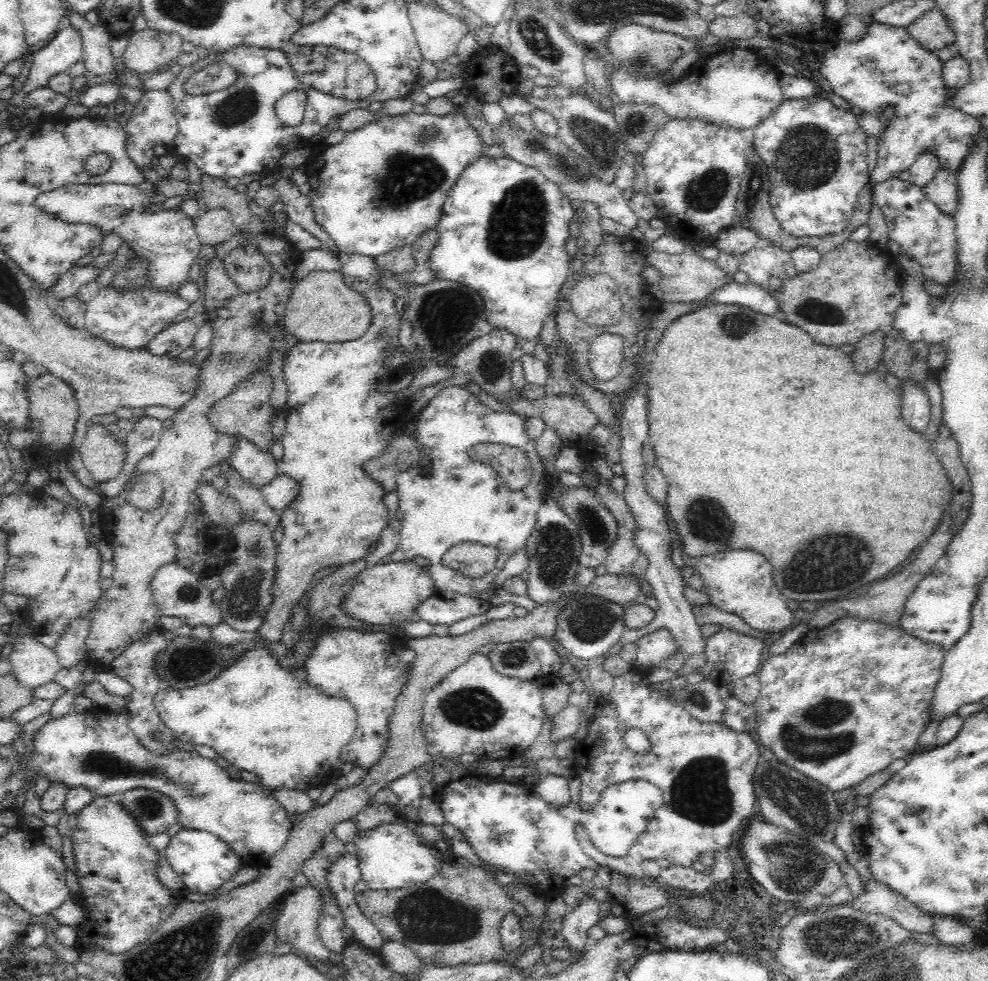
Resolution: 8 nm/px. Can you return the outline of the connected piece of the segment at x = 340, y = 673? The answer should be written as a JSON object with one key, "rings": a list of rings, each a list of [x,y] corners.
{"rings":[[[311,622],[305,626],[305,630],[308,631],[308,633],[312,633],[312,638],[310,638],[310,643],[312,643],[312,646],[310,647],[312,647],[312,650],[310,650],[310,652],[308,652],[308,656],[306,656],[305,666],[303,669],[308,675],[306,683],[310,686],[310,688],[314,688],[316,691],[320,691],[320,693],[324,693],[329,697],[347,700],[352,703],[352,706],[356,711],[357,727],[352,740],[347,742],[347,744],[344,745],[344,748],[342,748],[340,761],[342,763],[351,762],[354,765],[367,770],[371,769],[383,757],[387,742],[389,741],[389,720],[392,716],[393,710],[395,709],[396,699],[403,693],[405,684],[408,682],[408,678],[411,678],[412,676],[412,668],[414,668],[414,662],[416,662],[416,653],[411,648],[407,647],[404,638],[398,636],[393,637],[384,631],[368,632],[367,630],[360,630],[356,628],[341,628],[341,626],[340,628],[325,628],[325,626],[321,626],[321,624],[320,626],[315,626],[315,624],[311,624]]]}

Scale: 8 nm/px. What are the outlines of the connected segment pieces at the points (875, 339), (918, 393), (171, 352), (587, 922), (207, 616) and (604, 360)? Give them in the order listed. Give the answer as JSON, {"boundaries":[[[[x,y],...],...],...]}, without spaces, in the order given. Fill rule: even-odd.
{"boundaries":[[[[874,332],[864,335],[856,344],[851,356],[853,364],[860,374],[876,372],[883,360],[885,334]]],[[[910,379],[903,382],[901,395],[902,416],[912,426],[912,430],[926,432],[930,424],[930,399],[924,389],[914,385]]],[[[183,320],[166,327],[147,345],[153,355],[179,357],[184,350],[194,346],[199,327],[190,320]]],[[[588,891],[570,912],[564,914],[561,930],[569,950],[584,950],[588,947],[588,928],[599,922],[599,903]]],[[[166,564],[162,566],[152,579],[152,593],[154,593],[155,605],[162,613],[162,616],[175,616],[183,618],[184,625],[191,629],[198,625],[204,625],[212,630],[223,622],[220,614],[220,603],[214,602],[213,591],[200,583],[197,577],[190,570],[180,568],[178,564]]],[[[608,332],[599,334],[592,340],[589,359],[592,372],[598,380],[609,381],[620,372],[624,362],[624,339]]]]}

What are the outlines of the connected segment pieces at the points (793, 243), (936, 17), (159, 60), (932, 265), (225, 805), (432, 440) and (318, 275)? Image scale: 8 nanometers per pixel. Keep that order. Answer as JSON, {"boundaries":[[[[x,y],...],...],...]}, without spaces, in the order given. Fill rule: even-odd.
{"boundaries":[[[[750,144],[747,150],[747,165],[745,173],[741,178],[740,192],[737,194],[736,210],[735,216],[738,218],[736,226],[744,227],[756,232],[758,238],[760,238],[761,244],[774,244],[776,247],[780,247],[783,251],[790,252],[798,246],[809,246],[815,248],[821,255],[827,253],[828,251],[834,250],[836,246],[844,241],[848,240],[852,231],[865,223],[869,219],[870,213],[870,202],[872,188],[870,184],[866,184],[860,194],[858,194],[858,202],[854,206],[854,214],[850,219],[849,225],[838,234],[828,235],[828,236],[811,236],[796,238],[791,234],[788,234],[779,222],[775,220],[775,214],[773,213],[769,196],[771,192],[771,183],[768,178],[768,173],[766,173],[766,167],[762,163],[762,158],[758,156],[758,153],[754,151],[752,144]]],[[[938,7],[921,14],[906,29],[920,44],[920,47],[928,51],[941,50],[956,42],[954,31]]],[[[146,28],[130,34],[128,46],[122,57],[124,67],[132,72],[157,70],[169,62],[176,61],[182,49],[182,35],[176,32]]],[[[886,180],[876,187],[873,199],[882,211],[889,230],[889,239],[898,242],[902,254],[918,262],[923,280],[936,283],[951,290],[956,272],[956,235],[953,215],[944,214],[924,193],[909,181]]],[[[98,708],[83,713],[69,712],[59,719],[52,719],[33,734],[34,750],[27,752],[28,778],[34,774],[46,776],[51,782],[63,782],[68,788],[85,786],[92,792],[93,798],[125,793],[132,789],[145,788],[169,796],[179,813],[178,822],[184,829],[203,830],[220,837],[243,863],[251,866],[271,859],[288,840],[293,827],[293,820],[285,808],[274,799],[262,786],[230,777],[226,769],[218,763],[202,757],[198,751],[176,749],[165,755],[156,755],[140,744],[126,722],[126,711],[105,712]]],[[[457,385],[443,388],[415,415],[415,433],[413,437],[421,444],[423,462],[429,466],[427,474],[422,474],[416,467],[401,472],[397,476],[399,505],[394,517],[401,525],[400,546],[394,550],[393,562],[412,562],[415,557],[422,557],[430,561],[428,573],[441,593],[454,593],[477,598],[481,590],[488,590],[500,575],[508,558],[519,549],[527,545],[528,538],[533,532],[538,508],[544,498],[547,498],[548,478],[540,457],[534,448],[534,440],[528,439],[524,433],[524,420],[518,413],[498,413],[488,409],[474,395]],[[481,442],[492,444],[508,444],[521,448],[526,453],[532,467],[532,478],[522,490],[510,490],[505,486],[501,476],[496,473],[492,465],[487,465],[468,456],[468,448]],[[462,543],[476,543],[482,546],[492,546],[501,551],[495,565],[495,571],[477,579],[470,579],[464,575],[455,574],[454,570],[443,565],[442,558],[450,548]]],[[[314,271],[293,288],[285,308],[284,327],[298,342],[349,342],[362,338],[371,320],[370,305],[352,287],[346,286],[340,271]]]]}

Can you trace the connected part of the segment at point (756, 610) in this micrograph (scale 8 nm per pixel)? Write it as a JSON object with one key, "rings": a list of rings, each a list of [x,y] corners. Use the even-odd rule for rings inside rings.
{"rings":[[[734,550],[734,552],[718,552],[712,556],[695,559],[694,572],[700,573],[704,580],[704,590],[710,597],[710,603],[716,608],[739,616],[750,628],[768,633],[775,637],[784,632],[796,612],[787,600],[776,590],[772,580],[772,566],[762,554],[750,550]]]}

